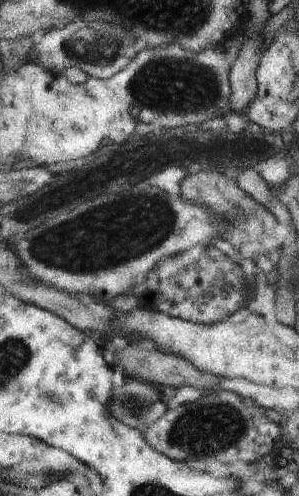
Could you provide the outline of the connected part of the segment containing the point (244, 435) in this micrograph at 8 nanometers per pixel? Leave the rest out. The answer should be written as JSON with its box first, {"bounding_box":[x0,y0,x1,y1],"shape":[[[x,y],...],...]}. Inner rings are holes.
{"bounding_box":[142,390,281,464],"shape":[[[212,390],[207,395],[195,402],[166,409],[165,414],[153,422],[145,432],[142,432],[145,442],[153,450],[172,458],[174,461],[183,460],[217,460],[221,464],[233,464],[234,462],[255,462],[263,454],[269,454],[275,446],[275,442],[281,436],[281,428],[275,419],[275,414],[268,408],[259,408],[251,398],[241,398],[232,391]]]}

